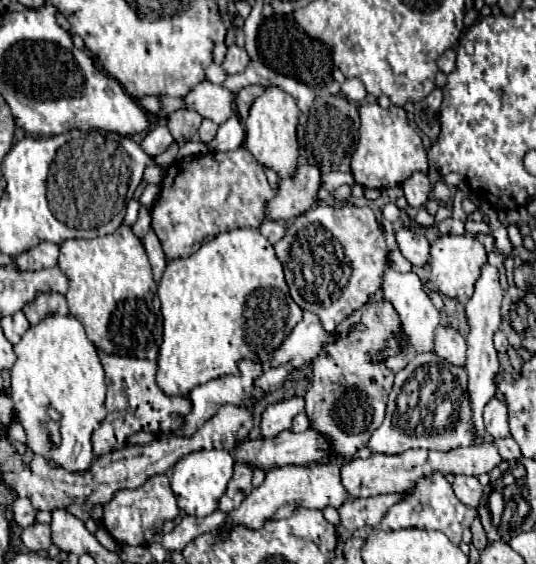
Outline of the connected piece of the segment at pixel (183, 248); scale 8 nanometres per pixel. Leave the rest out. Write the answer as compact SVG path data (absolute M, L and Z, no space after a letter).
M241 146L231 152L209 152L189 162L167 168L161 194L153 204L153 230L157 232L167 260L191 256L203 240L233 228L259 228L265 220L265 202L273 198L263 168L253 154Z

